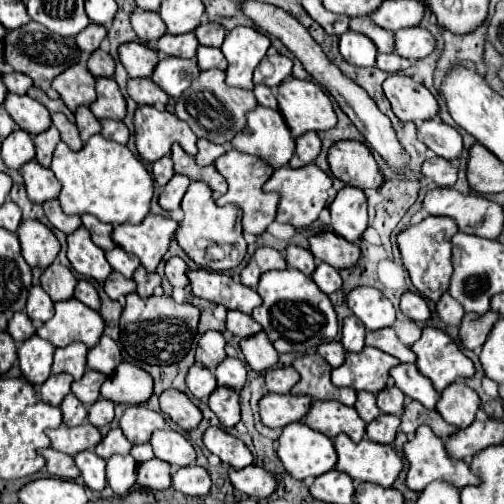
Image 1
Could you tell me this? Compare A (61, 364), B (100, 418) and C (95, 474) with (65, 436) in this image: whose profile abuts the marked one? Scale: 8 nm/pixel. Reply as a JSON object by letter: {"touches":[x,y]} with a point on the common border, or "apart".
{"A":"apart","B":{"touches":[92,424]},"C":{"touches":[83,449]}}

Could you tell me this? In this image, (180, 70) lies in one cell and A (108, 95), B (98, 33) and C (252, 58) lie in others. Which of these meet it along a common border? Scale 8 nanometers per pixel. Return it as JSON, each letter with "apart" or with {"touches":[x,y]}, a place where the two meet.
{"A":"apart","B":"apart","C":"apart"}

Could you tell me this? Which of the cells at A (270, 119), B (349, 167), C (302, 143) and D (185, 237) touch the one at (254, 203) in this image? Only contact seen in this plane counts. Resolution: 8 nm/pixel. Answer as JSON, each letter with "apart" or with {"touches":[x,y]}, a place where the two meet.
{"A":{"touches":[254,155]},"B":"apart","C":"apart","D":{"touches":[239,210]}}

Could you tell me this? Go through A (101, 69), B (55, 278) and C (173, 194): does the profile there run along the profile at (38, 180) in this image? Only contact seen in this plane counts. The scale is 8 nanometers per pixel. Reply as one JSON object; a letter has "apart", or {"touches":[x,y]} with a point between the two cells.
{"A":"apart","B":"apart","C":"apart"}

